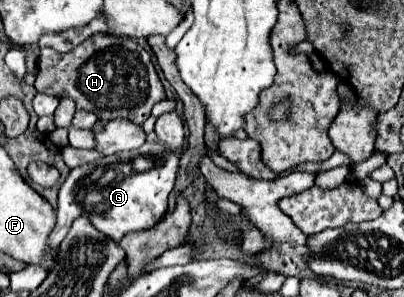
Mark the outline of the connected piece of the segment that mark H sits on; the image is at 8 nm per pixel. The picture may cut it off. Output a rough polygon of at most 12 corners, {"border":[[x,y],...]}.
{"border":[[134,39],[42,49],[34,87],[142,125],[166,97]]}

